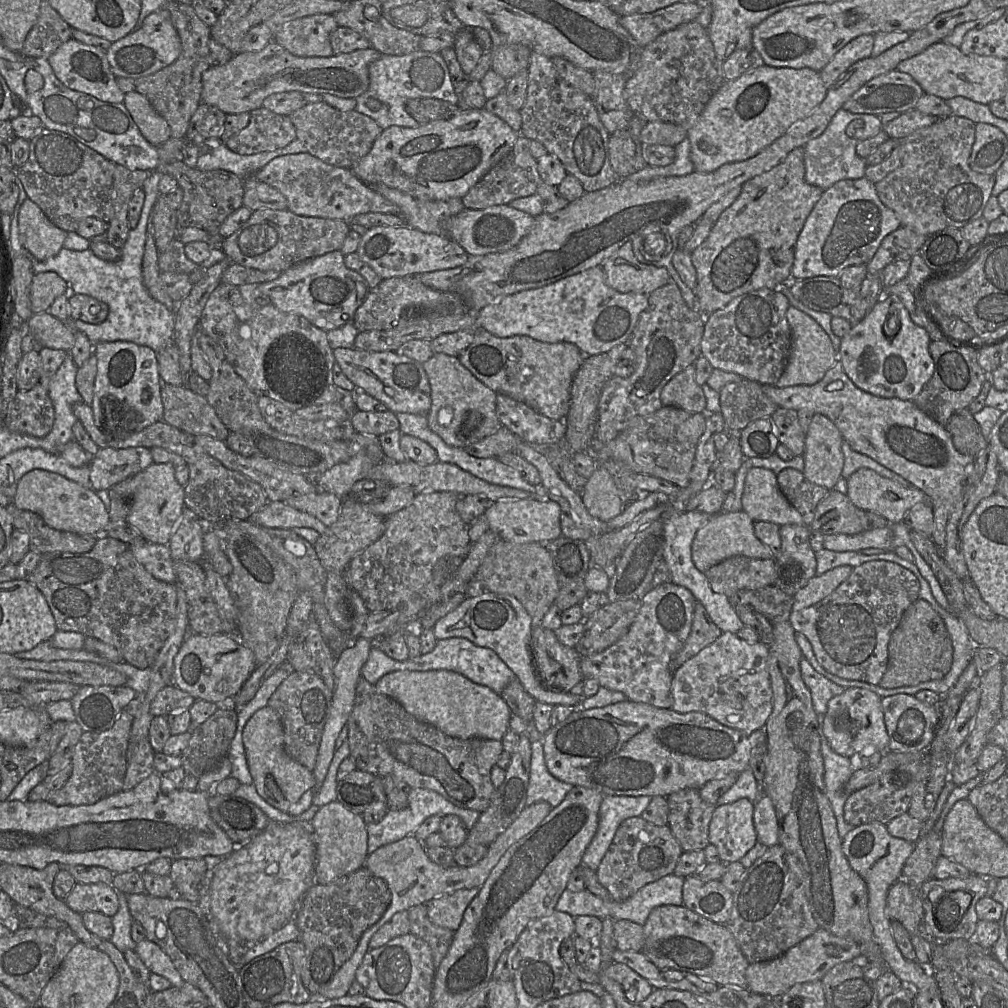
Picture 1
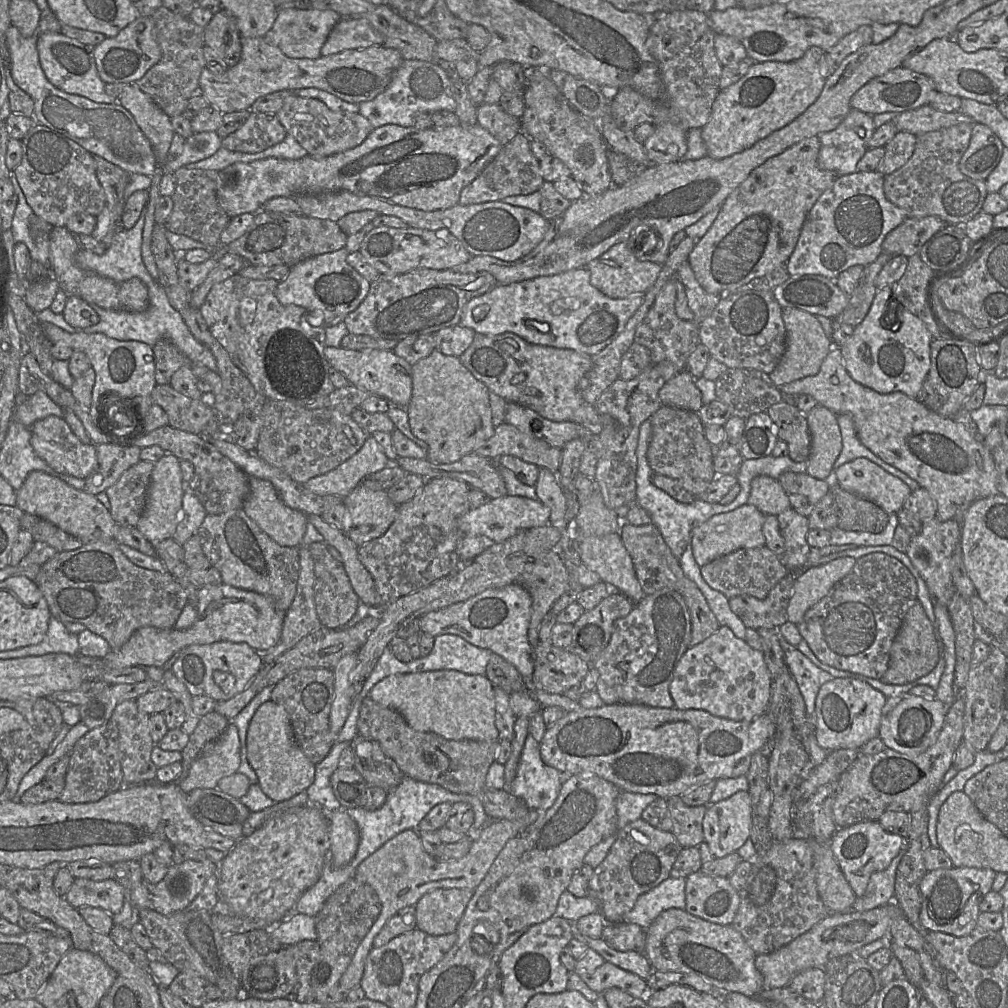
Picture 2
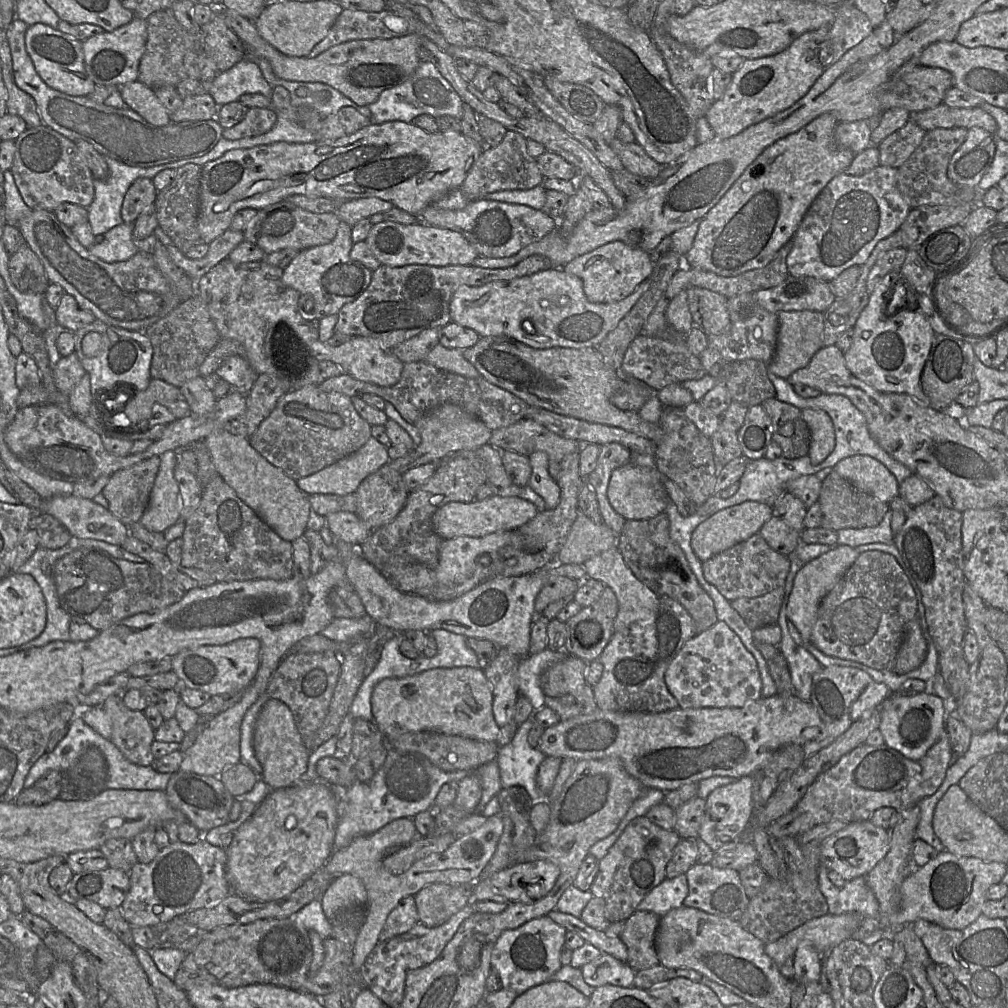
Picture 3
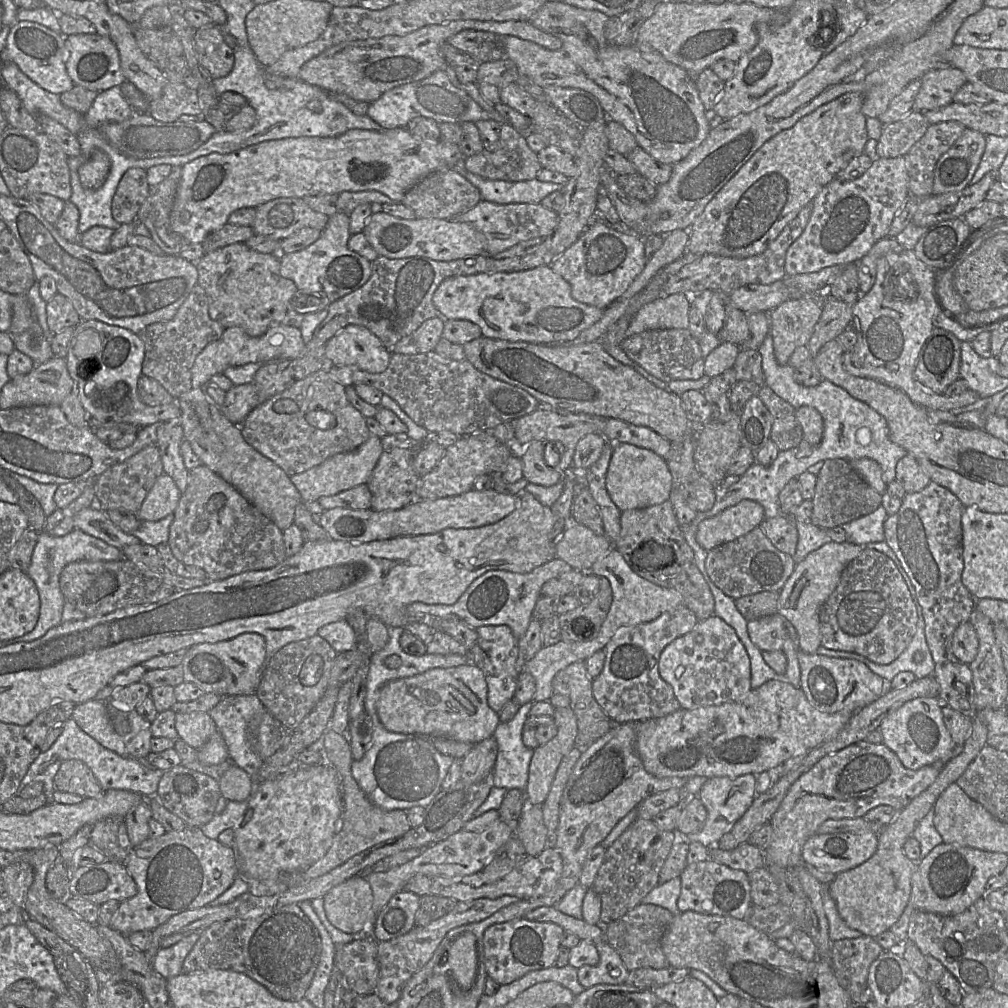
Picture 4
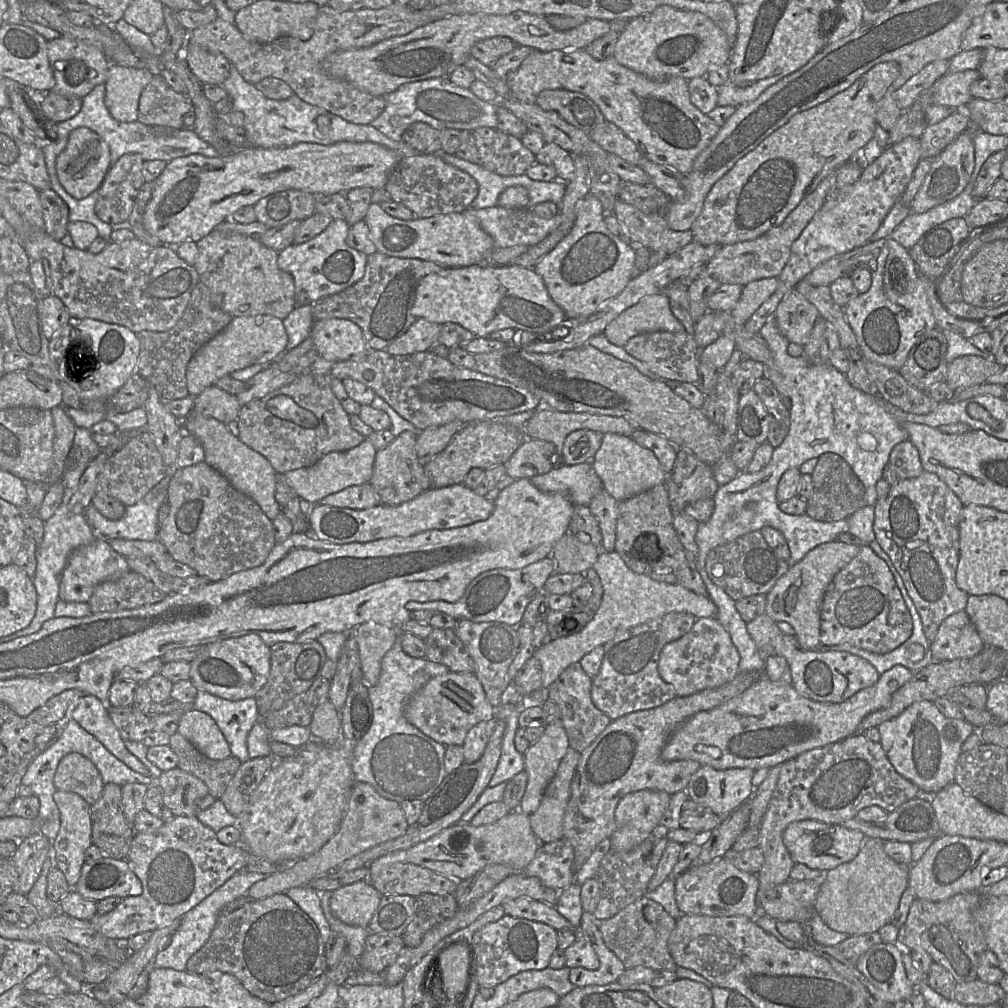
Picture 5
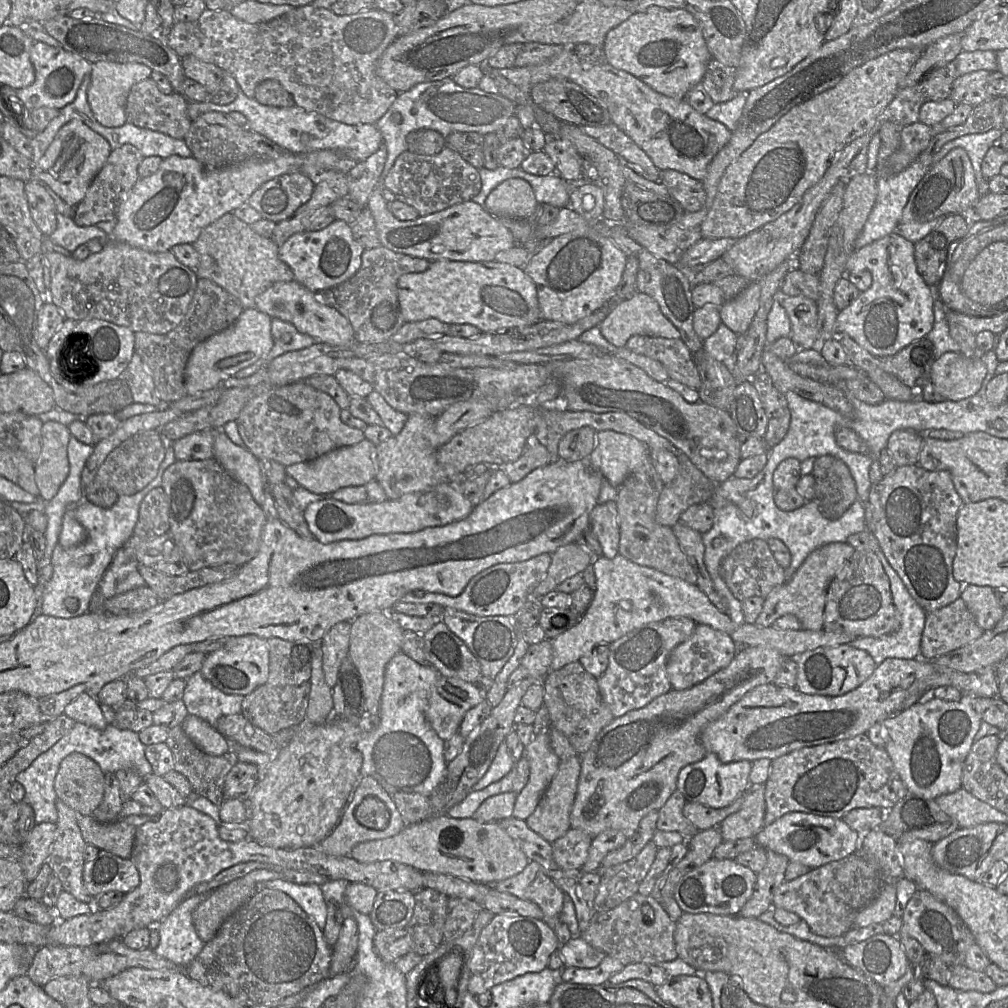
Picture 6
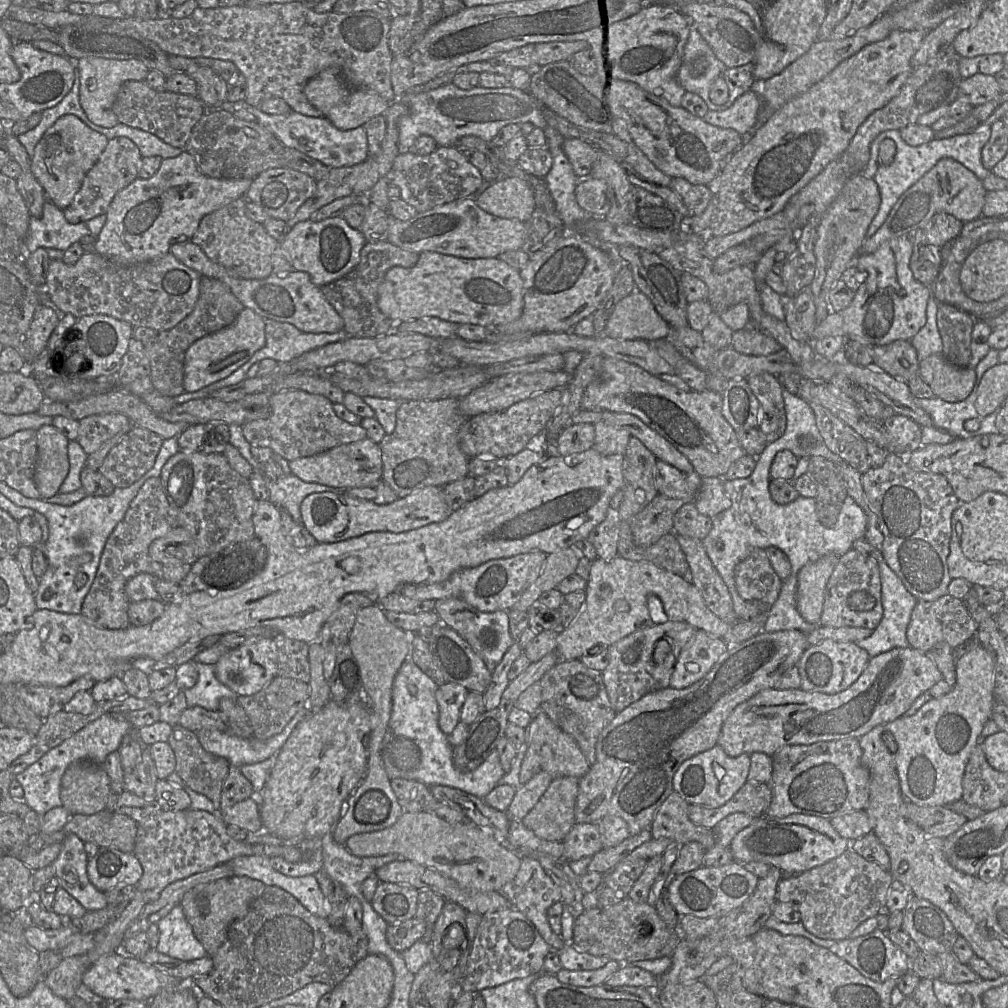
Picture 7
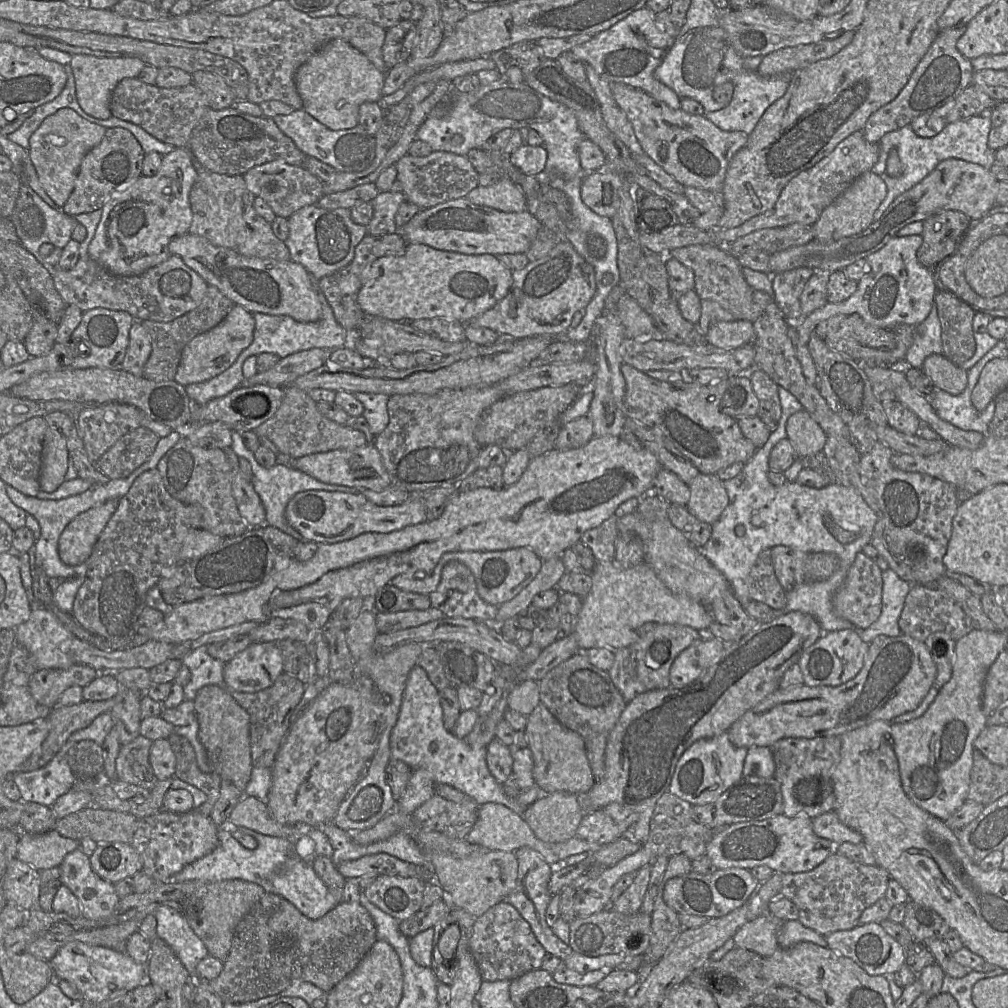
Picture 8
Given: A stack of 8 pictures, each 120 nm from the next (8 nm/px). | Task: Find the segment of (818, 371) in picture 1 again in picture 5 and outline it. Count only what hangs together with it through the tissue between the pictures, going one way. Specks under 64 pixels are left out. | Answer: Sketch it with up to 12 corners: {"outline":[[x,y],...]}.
{"outline":[[794,290],[774,316],[789,343],[802,346],[821,317]]}

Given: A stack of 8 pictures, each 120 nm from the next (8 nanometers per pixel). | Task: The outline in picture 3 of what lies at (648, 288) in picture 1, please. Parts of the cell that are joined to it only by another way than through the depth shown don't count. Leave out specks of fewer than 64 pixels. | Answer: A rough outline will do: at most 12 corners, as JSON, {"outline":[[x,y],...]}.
{"outline":[[613,241],[562,269],[588,301],[626,298],[654,270],[650,253]]}

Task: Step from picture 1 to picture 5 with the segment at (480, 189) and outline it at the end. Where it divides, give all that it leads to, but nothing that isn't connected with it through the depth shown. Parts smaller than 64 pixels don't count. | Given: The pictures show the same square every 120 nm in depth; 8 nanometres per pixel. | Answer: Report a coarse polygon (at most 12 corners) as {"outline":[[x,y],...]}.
{"outline":[[496,130],[492,157],[498,175],[525,174],[536,162],[521,139]]}

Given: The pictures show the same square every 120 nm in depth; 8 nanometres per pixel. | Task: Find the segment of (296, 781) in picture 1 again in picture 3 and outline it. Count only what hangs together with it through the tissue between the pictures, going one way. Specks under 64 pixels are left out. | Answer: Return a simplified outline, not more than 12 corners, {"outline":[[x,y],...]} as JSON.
{"outline":[[269,699],[253,748],[272,790],[301,782],[310,751],[290,709]]}

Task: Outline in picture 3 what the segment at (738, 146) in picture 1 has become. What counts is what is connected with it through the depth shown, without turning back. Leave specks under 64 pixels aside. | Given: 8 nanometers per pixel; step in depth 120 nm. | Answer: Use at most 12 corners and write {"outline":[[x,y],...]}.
{"outline":[[807,31],[745,59],[706,113],[729,138],[802,98],[825,70]]}

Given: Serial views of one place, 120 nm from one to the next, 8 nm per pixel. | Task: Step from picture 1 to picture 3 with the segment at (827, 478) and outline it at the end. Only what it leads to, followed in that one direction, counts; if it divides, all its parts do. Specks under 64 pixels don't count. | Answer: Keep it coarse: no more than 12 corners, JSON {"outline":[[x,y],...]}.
{"outline":[[801,410],[810,430],[809,457],[820,464],[835,447],[830,416]]}

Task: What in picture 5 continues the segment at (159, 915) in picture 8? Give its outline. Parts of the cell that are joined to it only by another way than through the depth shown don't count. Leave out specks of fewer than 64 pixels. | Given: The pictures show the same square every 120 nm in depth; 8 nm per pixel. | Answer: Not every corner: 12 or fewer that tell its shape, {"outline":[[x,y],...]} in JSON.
{"outline":[[241,870],[178,920],[156,967],[187,970],[219,916],[256,883]]}

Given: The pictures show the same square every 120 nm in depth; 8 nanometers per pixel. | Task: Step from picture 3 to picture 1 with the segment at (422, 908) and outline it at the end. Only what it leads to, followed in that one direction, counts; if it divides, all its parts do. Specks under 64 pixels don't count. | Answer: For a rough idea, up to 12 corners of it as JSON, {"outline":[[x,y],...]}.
{"outline":[[480,888],[461,889],[424,903],[437,926],[456,931]]}

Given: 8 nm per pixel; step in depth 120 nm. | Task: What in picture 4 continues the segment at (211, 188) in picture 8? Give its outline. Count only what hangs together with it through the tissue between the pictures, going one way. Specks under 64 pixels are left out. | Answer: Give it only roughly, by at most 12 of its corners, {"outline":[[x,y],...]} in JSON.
{"outline":[[245,243],[196,267],[209,315],[251,337],[300,328],[277,255]]}

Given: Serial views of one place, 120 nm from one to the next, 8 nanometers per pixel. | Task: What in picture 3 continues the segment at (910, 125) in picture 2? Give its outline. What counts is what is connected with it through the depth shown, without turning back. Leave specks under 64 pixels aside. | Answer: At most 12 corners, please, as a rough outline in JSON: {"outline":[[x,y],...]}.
{"outline":[[943,102],[910,114],[925,131],[980,127],[995,134],[996,120],[980,106]]}

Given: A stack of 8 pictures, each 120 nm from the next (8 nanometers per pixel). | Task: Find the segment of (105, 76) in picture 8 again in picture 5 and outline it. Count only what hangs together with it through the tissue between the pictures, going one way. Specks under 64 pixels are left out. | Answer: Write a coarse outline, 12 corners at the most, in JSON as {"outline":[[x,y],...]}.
{"outline":[[109,65],[104,102],[115,120],[137,120],[146,67]]}

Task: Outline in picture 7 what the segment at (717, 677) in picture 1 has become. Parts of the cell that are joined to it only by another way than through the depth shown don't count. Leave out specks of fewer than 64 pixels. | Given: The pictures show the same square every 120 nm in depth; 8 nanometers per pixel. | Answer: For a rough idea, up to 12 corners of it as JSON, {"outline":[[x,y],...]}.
{"outline":[[697,630],[678,657],[670,686],[701,680],[728,649]]}

